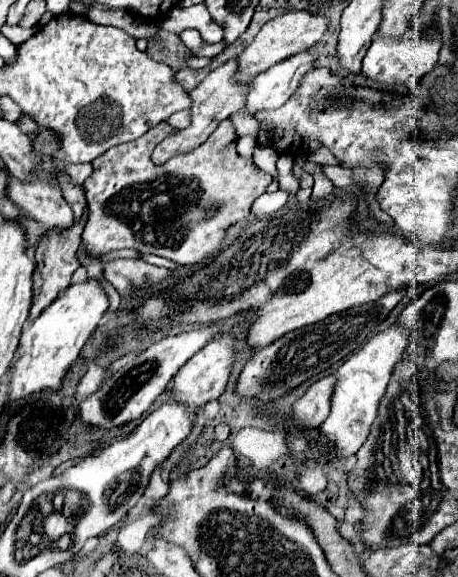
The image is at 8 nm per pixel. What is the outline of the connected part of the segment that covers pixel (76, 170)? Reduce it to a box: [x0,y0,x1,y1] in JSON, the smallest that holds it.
[64,164,92,184]

